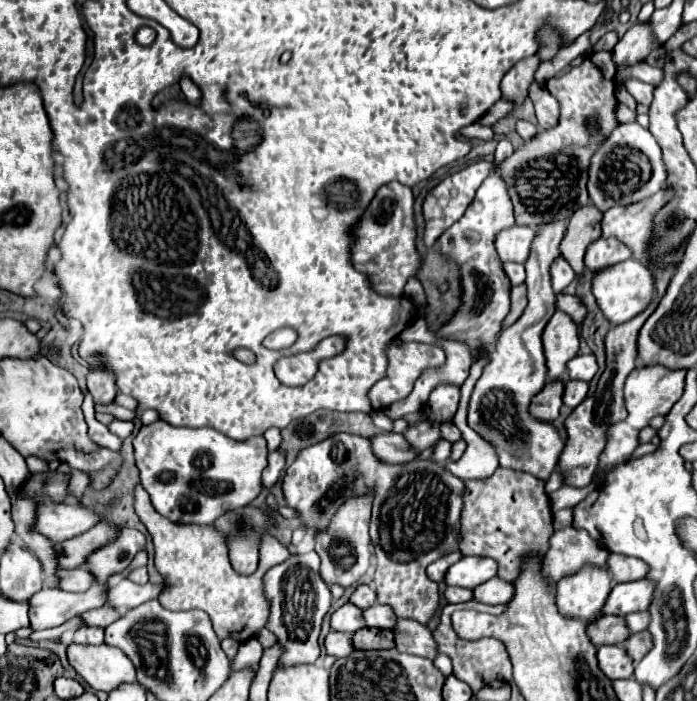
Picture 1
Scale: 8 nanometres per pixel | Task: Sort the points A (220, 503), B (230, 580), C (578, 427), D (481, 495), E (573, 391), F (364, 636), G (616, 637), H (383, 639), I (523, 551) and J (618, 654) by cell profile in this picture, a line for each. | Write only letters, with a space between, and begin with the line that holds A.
A
B
C
D I
E
F H
G
J

